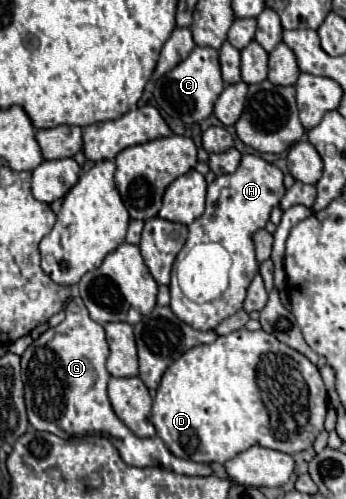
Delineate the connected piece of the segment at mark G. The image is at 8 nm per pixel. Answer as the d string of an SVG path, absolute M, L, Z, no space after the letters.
M72 297L64 311L66 319L54 329L44 331L22 355L22 381L26 387L30 425L38 431L50 433L62 429L68 435L102 433L112 439L122 439L122 459L134 467L160 465L182 475L210 475L212 471L208 465L170 455L158 435L142 439L116 417L106 395L110 373L106 371L108 343L104 337L104 327L90 319L80 297Z

